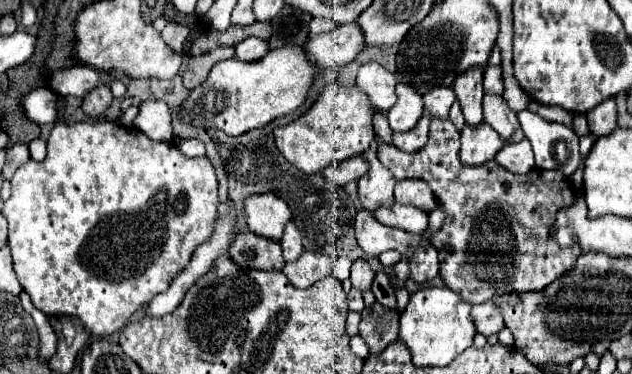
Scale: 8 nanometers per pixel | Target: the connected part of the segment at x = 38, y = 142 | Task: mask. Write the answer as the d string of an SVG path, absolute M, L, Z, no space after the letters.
M35 139L29 143L29 151L31 151L31 159L33 161L43 161L47 155L47 141L45 139Z

